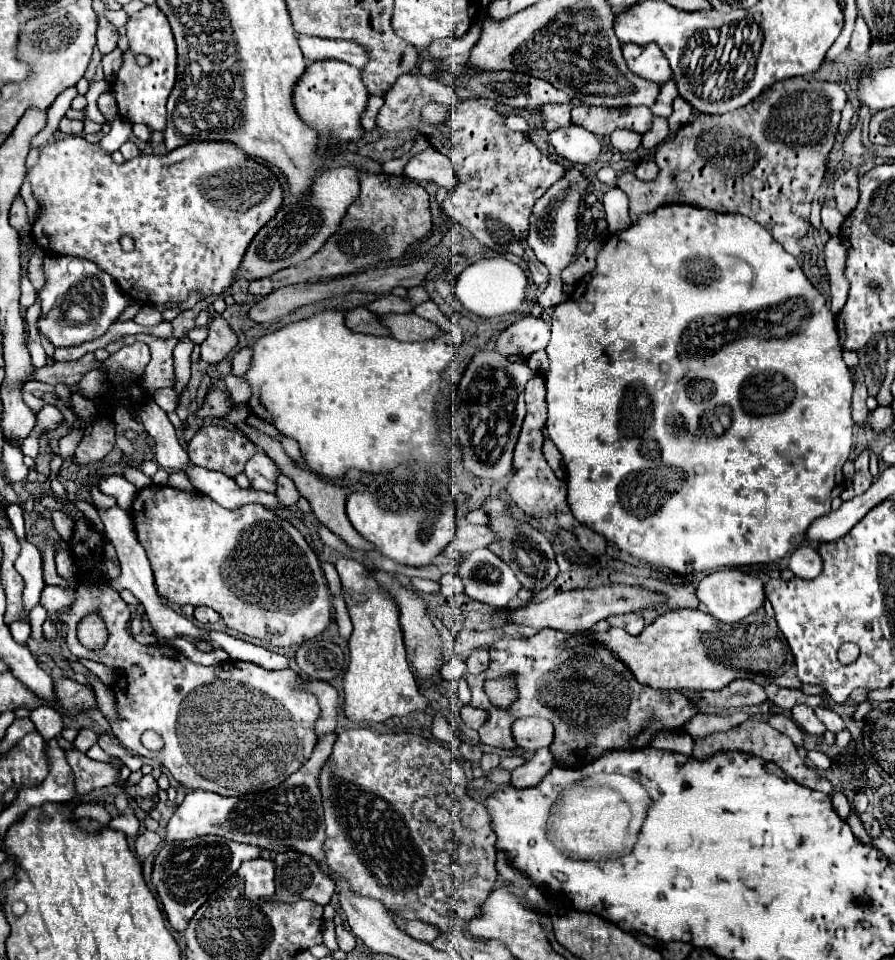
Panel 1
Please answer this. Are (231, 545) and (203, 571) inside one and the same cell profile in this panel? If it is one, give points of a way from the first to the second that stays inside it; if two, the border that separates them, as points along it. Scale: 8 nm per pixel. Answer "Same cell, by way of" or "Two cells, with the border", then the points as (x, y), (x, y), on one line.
Same cell, by way of (211, 553)

